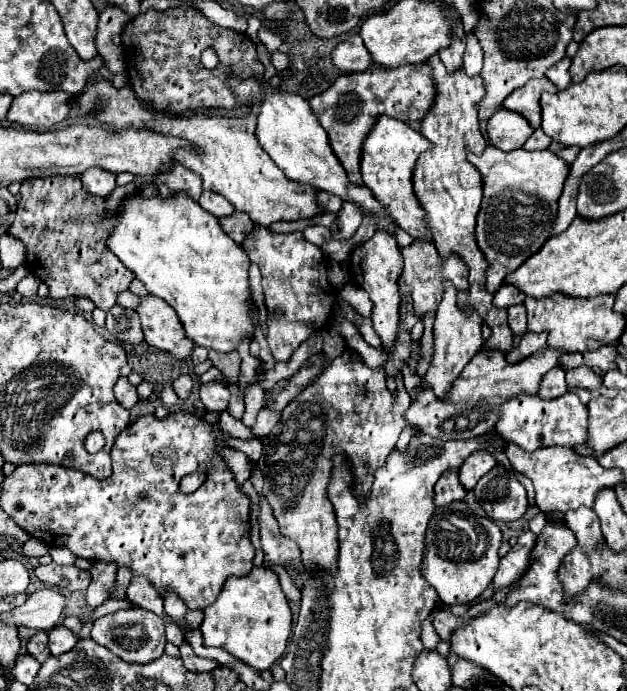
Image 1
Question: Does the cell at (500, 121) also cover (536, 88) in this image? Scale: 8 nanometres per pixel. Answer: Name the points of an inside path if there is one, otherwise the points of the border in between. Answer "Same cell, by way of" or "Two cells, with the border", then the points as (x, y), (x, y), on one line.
Two cells, with the border (502, 107), (522, 114), (534, 129)

